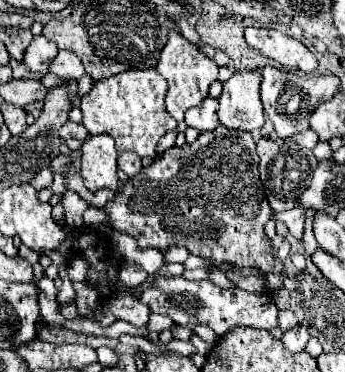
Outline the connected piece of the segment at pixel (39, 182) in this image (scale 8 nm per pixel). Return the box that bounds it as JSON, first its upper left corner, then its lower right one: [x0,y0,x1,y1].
[31,169,53,191]

